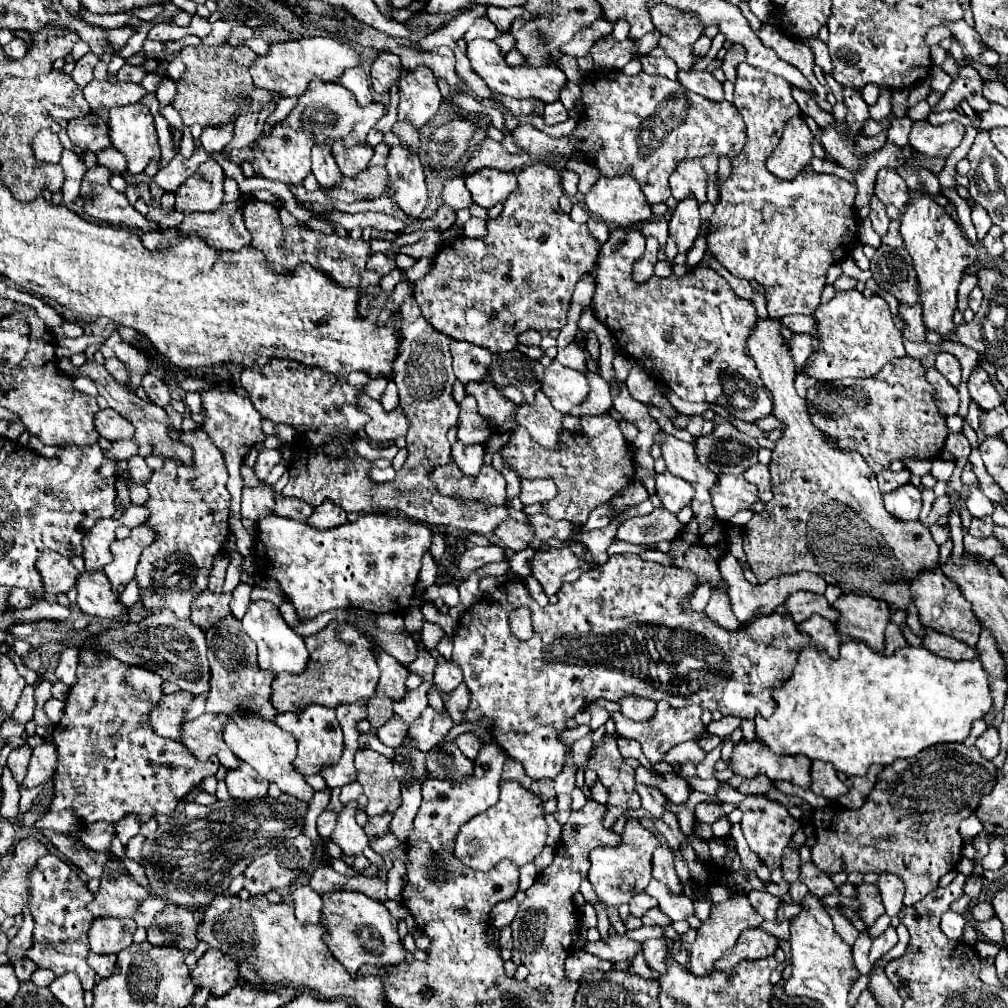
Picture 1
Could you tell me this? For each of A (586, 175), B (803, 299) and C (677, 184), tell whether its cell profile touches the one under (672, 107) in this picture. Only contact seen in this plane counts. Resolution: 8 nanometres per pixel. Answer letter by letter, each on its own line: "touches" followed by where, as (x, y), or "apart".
A: touches (588, 163)
B: touches (745, 129)
C: touches (684, 160)

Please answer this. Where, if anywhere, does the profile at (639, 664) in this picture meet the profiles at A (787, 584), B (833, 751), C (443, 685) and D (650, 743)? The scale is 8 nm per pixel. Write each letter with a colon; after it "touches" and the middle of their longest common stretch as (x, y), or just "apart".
A: touches (757, 618)
B: touches (781, 686)
C: touches (460, 667)
D: touches (680, 706)

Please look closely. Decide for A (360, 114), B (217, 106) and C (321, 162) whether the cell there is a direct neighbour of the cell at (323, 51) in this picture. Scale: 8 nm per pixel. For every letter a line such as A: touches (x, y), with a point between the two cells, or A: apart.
A: touches (316, 80)
B: touches (256, 84)
C: apart

